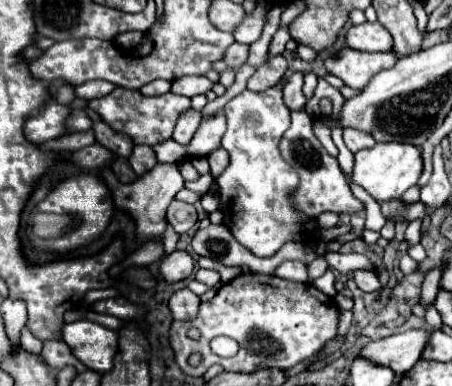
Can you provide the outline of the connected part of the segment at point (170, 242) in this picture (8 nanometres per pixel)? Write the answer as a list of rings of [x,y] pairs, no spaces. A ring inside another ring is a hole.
[[[168,222],[167,227],[165,229],[164,237],[164,250],[166,255],[168,255],[169,253],[172,253],[175,250],[176,244],[180,236],[175,232],[172,225]]]

